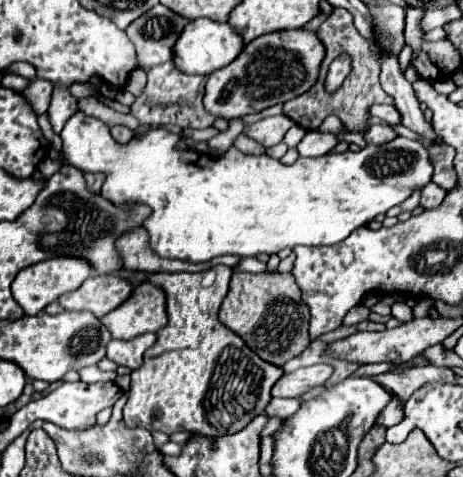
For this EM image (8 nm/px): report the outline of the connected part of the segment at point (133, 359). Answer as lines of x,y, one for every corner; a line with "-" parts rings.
142,334
134,340
110,340
106,348
106,356
120,366
128,366
132,370
140,368
144,352
152,348
156,342
156,334

